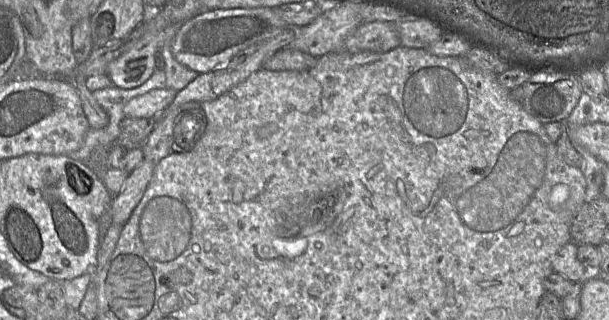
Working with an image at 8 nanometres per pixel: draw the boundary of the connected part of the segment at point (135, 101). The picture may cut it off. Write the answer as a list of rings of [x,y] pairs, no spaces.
[[[154,89],[143,95],[132,98],[123,109],[126,117],[154,118],[173,102],[177,95],[173,89]]]

